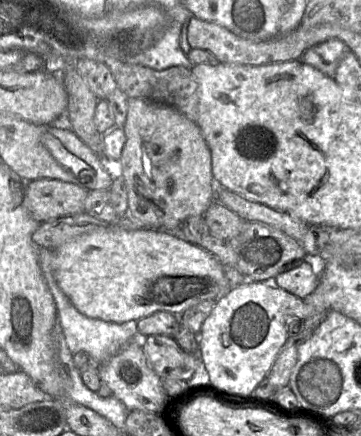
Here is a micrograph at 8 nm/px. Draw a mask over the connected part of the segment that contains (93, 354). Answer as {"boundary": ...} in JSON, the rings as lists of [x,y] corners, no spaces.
{"boundary":[[[39,247],[39,264],[53,296],[67,347],[72,354],[84,351],[94,362],[101,364],[117,354],[123,347],[135,339],[135,335],[138,333],[136,327],[137,321],[114,323],[89,318],[80,313],[56,283],[53,276],[53,250],[54,249]]]}

